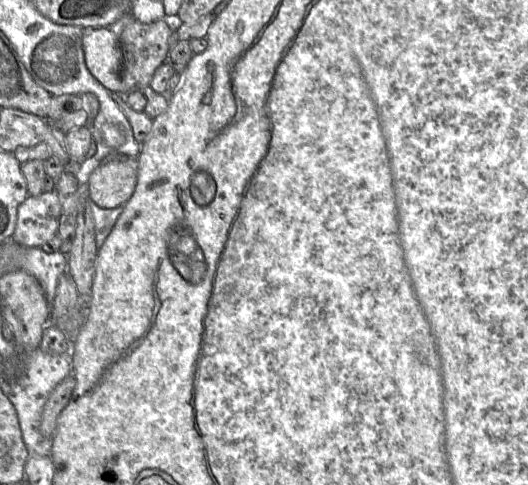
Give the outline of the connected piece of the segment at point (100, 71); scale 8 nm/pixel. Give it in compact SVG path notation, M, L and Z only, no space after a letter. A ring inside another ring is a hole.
M108 27L87 28L82 40L90 73L113 94L122 95L122 52L116 33Z

